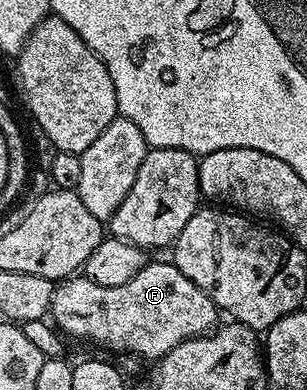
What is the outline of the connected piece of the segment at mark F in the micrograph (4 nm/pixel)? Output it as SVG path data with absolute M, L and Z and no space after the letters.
M170 260L147 261L146 267L136 272L128 284L116 284L116 288L96 284L85 276L59 281L54 288L50 314L53 325L63 335L87 338L98 346L127 350L149 360L162 358L184 340L211 333L220 322L217 304Z

